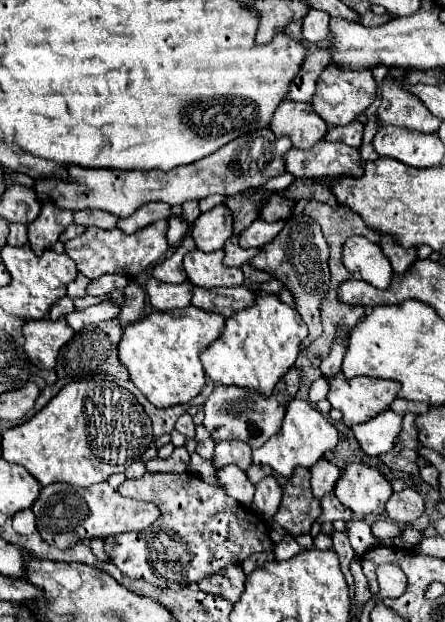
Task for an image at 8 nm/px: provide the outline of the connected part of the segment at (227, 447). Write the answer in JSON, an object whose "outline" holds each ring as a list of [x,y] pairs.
{"outline":[[[219,441],[215,447],[215,465],[237,465],[247,471],[251,467],[251,447],[243,441]]]}

